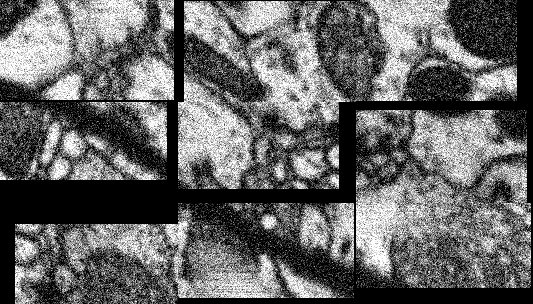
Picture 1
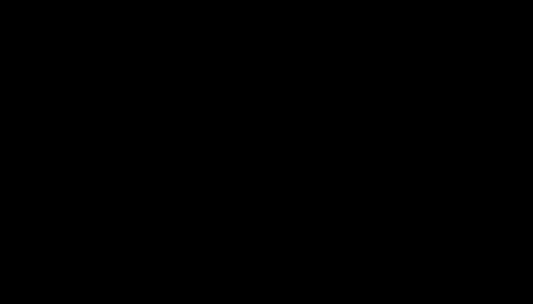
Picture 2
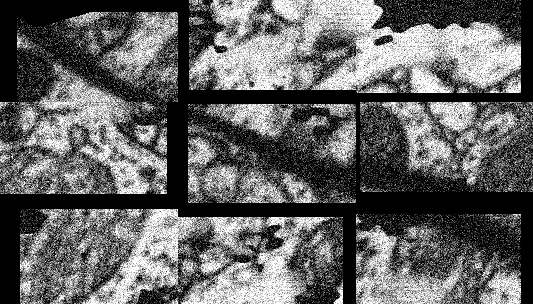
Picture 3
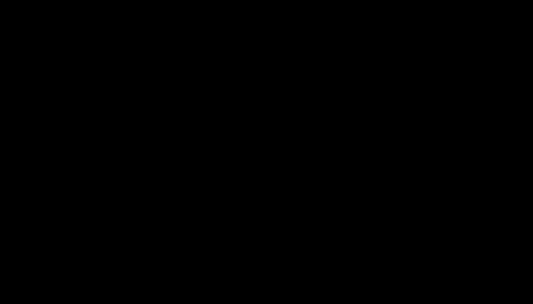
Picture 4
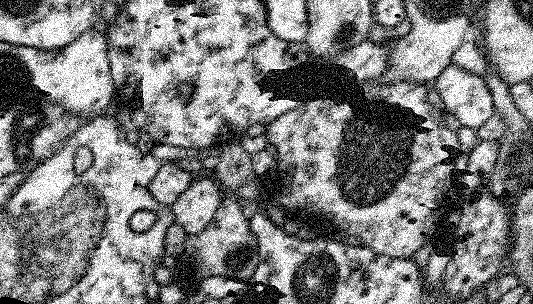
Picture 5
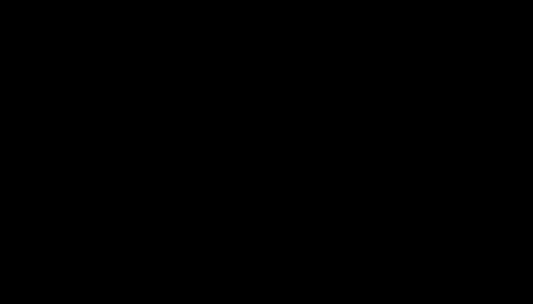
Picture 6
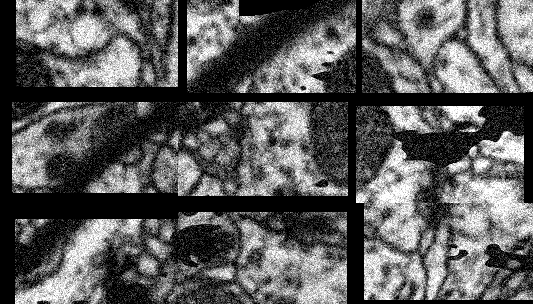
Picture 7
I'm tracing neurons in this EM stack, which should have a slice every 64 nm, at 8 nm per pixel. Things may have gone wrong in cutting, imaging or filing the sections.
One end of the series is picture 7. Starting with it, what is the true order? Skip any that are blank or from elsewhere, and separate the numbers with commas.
7, 5, 3, 1

